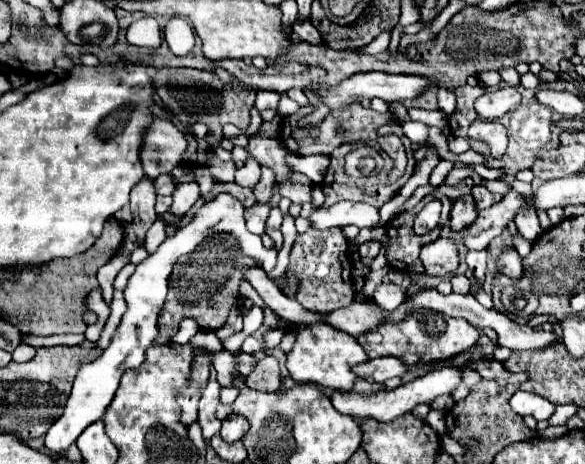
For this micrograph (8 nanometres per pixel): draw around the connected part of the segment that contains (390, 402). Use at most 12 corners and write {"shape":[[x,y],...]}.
{"shape":[[460,367],[430,371],[396,389],[332,393],[336,411],[394,421],[452,395]]}

